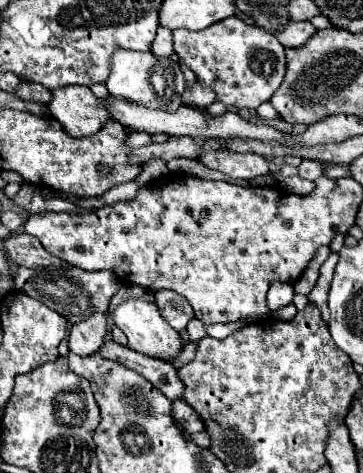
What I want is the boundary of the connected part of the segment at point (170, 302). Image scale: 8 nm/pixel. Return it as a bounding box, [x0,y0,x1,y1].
[156,290,196,332]

